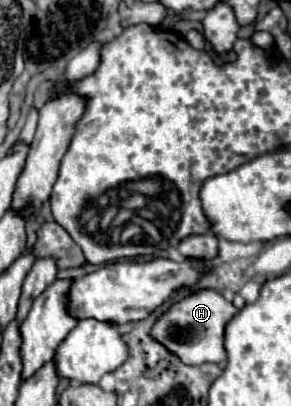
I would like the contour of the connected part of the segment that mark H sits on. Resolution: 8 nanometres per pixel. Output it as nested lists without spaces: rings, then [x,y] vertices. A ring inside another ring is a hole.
[[[195,290],[179,302],[171,304],[153,324],[151,336],[175,354],[187,366],[201,366],[205,362],[223,362],[227,358],[223,348],[223,330],[229,318],[237,314],[237,308],[225,300],[217,290]]]

